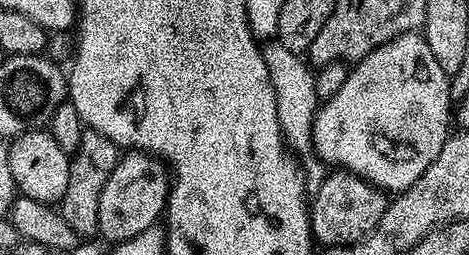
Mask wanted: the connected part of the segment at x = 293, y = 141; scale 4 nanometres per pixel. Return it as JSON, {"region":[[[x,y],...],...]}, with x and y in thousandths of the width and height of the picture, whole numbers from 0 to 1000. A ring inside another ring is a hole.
{"region":[[[588,161],[563,173],[557,184],[557,220],[561,239],[569,239],[569,286],[578,286],[578,333],[586,349],[586,412],[608,569],[627,612],[638,616],[642,667],[650,678],[650,745],[665,757],[680,741],[697,682],[695,643],[687,639],[684,620],[667,588],[667,478],[680,416],[672,357],[670,267],[635,204],[612,192],[612,176]]]}

